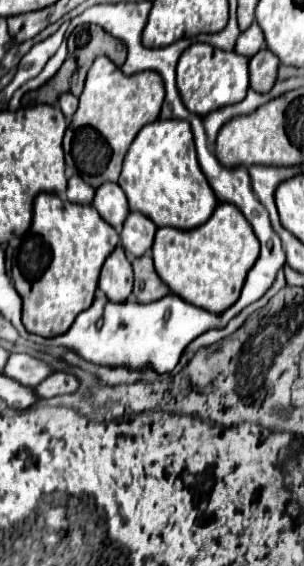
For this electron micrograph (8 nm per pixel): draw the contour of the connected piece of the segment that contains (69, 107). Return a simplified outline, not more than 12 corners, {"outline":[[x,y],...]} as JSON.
{"outline":[[70,91],[60,95],[58,107],[66,121],[76,113],[78,97]]}

